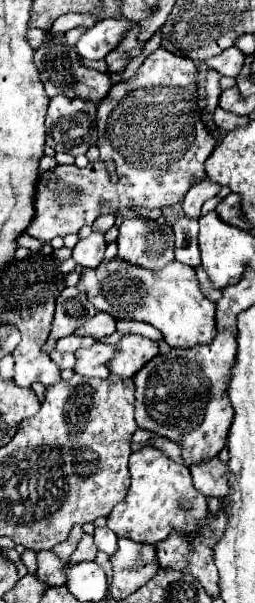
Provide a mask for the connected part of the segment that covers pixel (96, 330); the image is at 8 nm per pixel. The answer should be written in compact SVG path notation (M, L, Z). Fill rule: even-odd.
M97 313L87 323L83 323L79 329L75 329L75 333L81 335L81 337L89 335L93 339L113 335L115 333L115 319L109 313Z

